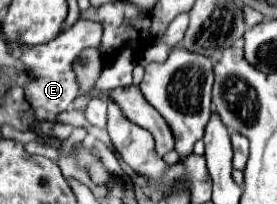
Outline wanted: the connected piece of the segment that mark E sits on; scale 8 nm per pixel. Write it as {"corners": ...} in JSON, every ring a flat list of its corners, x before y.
{"corners":[[78,20,70,30,60,32,58,38,50,40,48,44,42,46,18,46,20,48,20,60,26,64,28,72,34,76,34,80,26,86,26,98,36,110,46,112,48,116,56,116,64,112,74,98,78,96,78,82,74,82,74,72,70,70,70,62,86,48,94,46,98,48,98,42,102,38,102,26,96,22,86,22]]}

